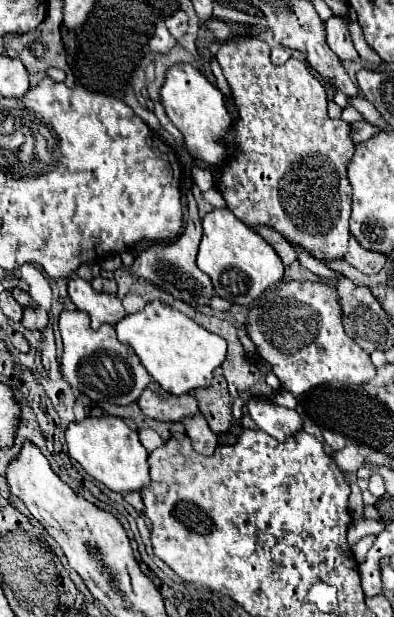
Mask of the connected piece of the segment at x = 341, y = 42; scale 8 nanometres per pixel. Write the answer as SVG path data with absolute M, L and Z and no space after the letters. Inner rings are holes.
M332 16L324 22L326 26L326 44L340 60L358 60L358 52L350 38L348 20L342 16Z

